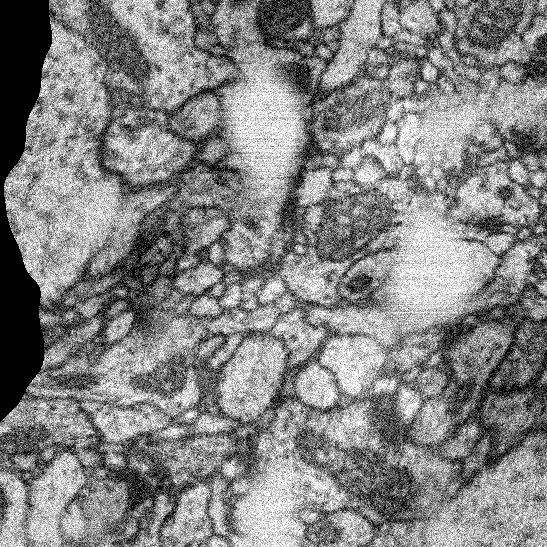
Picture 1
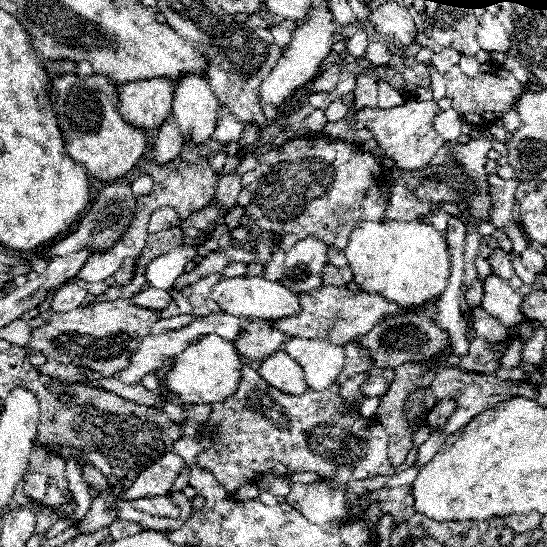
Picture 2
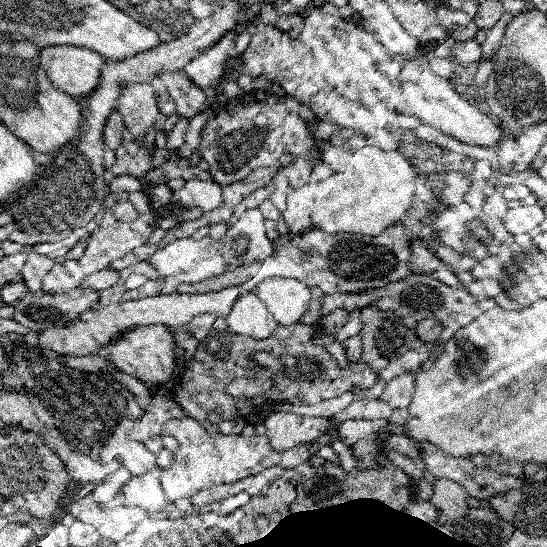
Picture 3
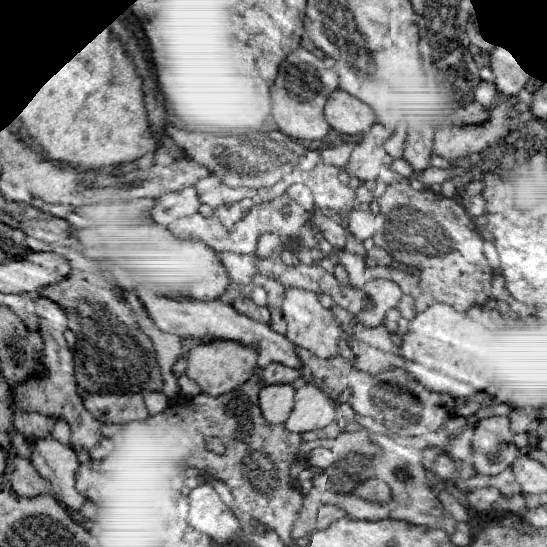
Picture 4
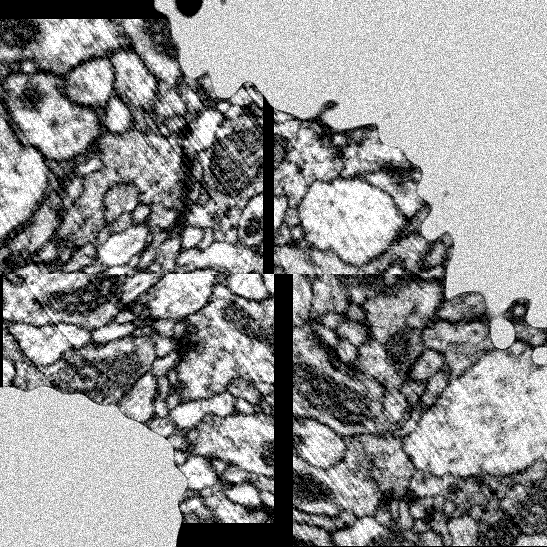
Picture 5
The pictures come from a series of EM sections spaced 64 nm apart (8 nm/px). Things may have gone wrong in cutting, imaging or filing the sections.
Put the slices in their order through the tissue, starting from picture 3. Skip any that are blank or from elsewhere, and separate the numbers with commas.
3, 4, 2, 5, 1

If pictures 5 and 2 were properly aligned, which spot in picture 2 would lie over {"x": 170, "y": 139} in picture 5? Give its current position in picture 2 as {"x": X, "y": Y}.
{"x": 217, "y": 160}

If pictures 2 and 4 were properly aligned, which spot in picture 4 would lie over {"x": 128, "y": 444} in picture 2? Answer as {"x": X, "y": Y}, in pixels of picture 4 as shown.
{"x": 110, "y": 358}

